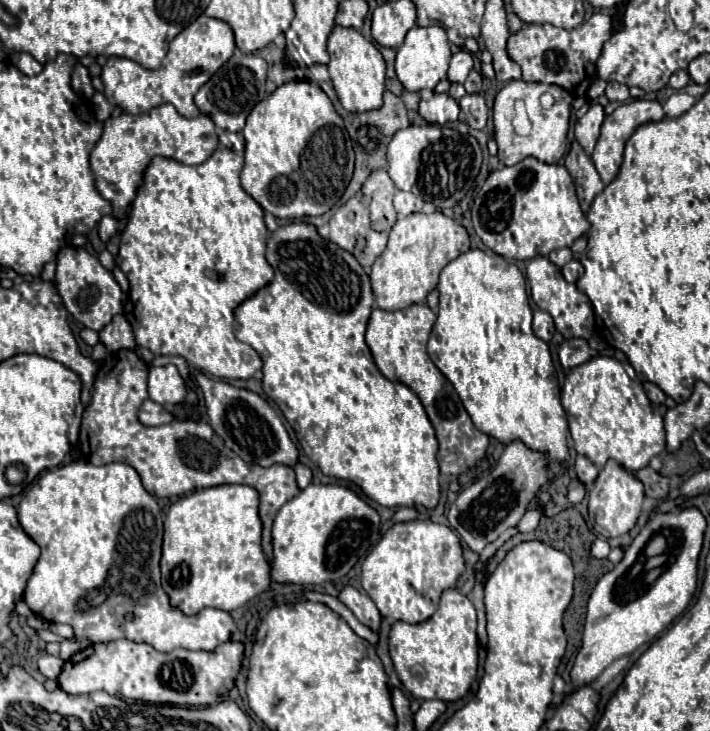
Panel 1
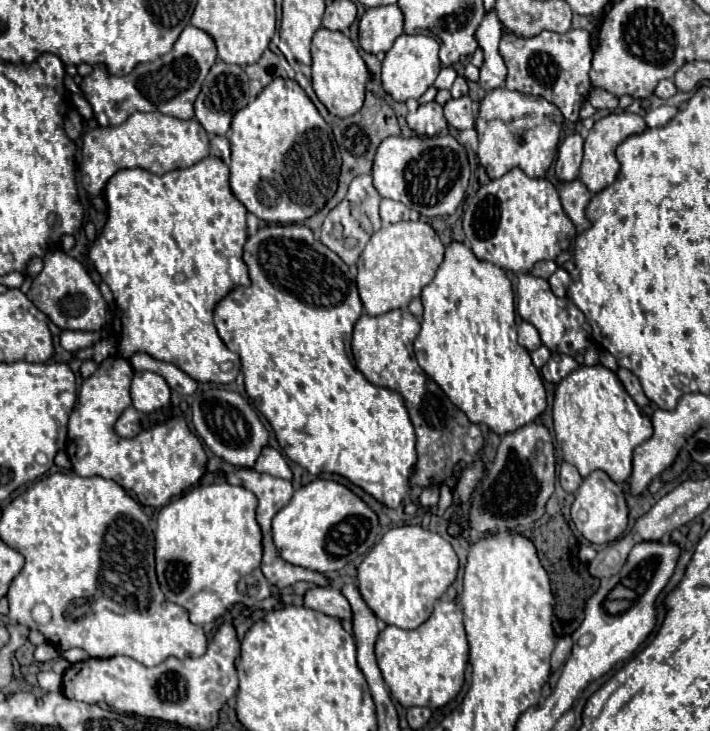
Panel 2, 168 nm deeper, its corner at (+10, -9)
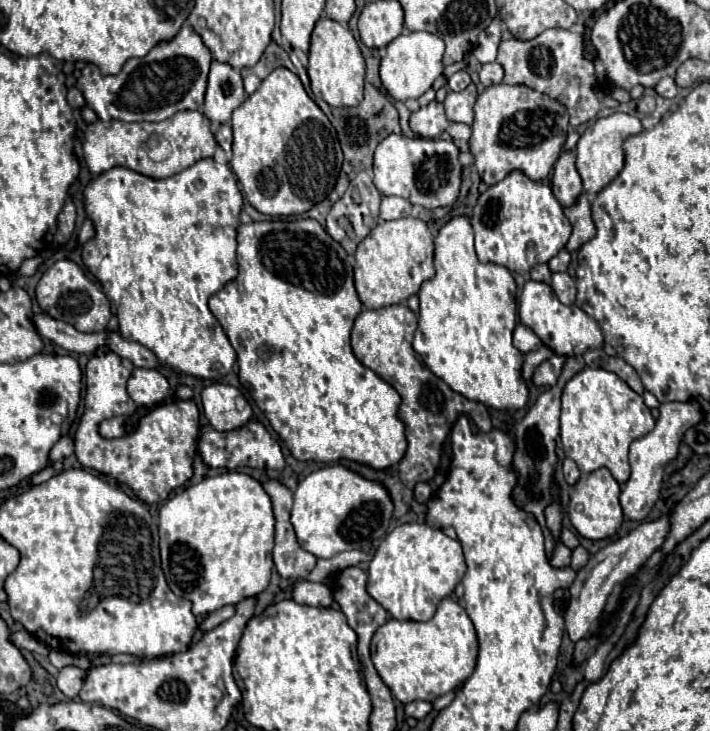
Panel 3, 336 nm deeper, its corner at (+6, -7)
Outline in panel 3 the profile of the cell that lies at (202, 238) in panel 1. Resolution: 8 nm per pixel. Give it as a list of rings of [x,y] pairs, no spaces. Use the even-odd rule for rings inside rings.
[[[202,159],[198,163],[194,163],[192,167],[184,169],[178,175],[172,175],[168,179],[150,179],[144,177],[132,169],[126,167],[112,167],[104,173],[100,173],[98,177],[94,177],[86,187],[84,187],[84,211],[86,217],[94,223],[94,237],[90,241],[84,243],[82,247],[82,261],[88,267],[88,271],[98,279],[102,291],[108,295],[108,299],[114,303],[116,307],[116,317],[120,323],[120,335],[126,341],[136,341],[144,347],[148,347],[162,363],[170,365],[172,369],[178,369],[186,375],[194,375],[194,377],[202,377],[202,379],[218,379],[224,377],[232,371],[232,365],[236,363],[236,353],[226,337],[226,333],[222,331],[220,323],[216,321],[216,317],[210,313],[208,309],[208,297],[214,295],[218,289],[222,289],[230,279],[234,279],[238,275],[238,263],[236,263],[236,229],[240,225],[238,215],[242,211],[242,193],[236,185],[234,173],[228,165],[216,163],[214,159]]]

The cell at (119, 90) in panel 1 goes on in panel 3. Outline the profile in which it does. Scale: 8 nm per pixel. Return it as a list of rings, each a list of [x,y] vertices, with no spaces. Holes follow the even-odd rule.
[[[184,23],[176,37],[156,43],[146,57],[128,59],[118,75],[102,75],[96,65],[86,65],[76,87],[102,121],[164,121],[176,111],[202,107],[210,61],[210,51],[198,33]]]

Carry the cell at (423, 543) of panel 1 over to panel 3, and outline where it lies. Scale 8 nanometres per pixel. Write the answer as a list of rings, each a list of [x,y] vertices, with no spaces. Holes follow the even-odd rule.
[[[406,523],[390,531],[378,545],[368,569],[368,593],[394,619],[428,621],[436,605],[454,591],[464,573],[466,561],[458,539],[450,539],[426,523]]]

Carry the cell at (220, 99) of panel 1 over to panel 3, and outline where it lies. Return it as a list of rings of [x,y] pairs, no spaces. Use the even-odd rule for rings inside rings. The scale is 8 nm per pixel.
[[[212,61],[210,75],[208,75],[208,87],[206,87],[206,99],[200,111],[212,123],[230,123],[232,111],[244,99],[246,95],[244,95],[240,71],[226,63]]]

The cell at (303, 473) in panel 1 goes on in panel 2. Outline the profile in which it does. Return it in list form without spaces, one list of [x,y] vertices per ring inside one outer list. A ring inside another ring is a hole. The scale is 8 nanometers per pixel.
[[[266,447],[262,451],[262,455],[258,457],[256,465],[254,465],[256,471],[264,471],[268,475],[274,475],[274,477],[280,477],[280,479],[286,479],[286,481],[292,481],[292,471],[288,467],[288,463],[284,461],[284,457],[272,449],[272,447]]]

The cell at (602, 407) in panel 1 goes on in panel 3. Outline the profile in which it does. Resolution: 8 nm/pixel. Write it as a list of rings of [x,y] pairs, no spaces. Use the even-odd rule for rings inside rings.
[[[582,369],[562,391],[560,441],[566,457],[574,459],[582,473],[606,467],[618,483],[630,477],[628,445],[654,429],[654,417],[644,405],[642,395],[634,393],[626,381],[604,369]]]

